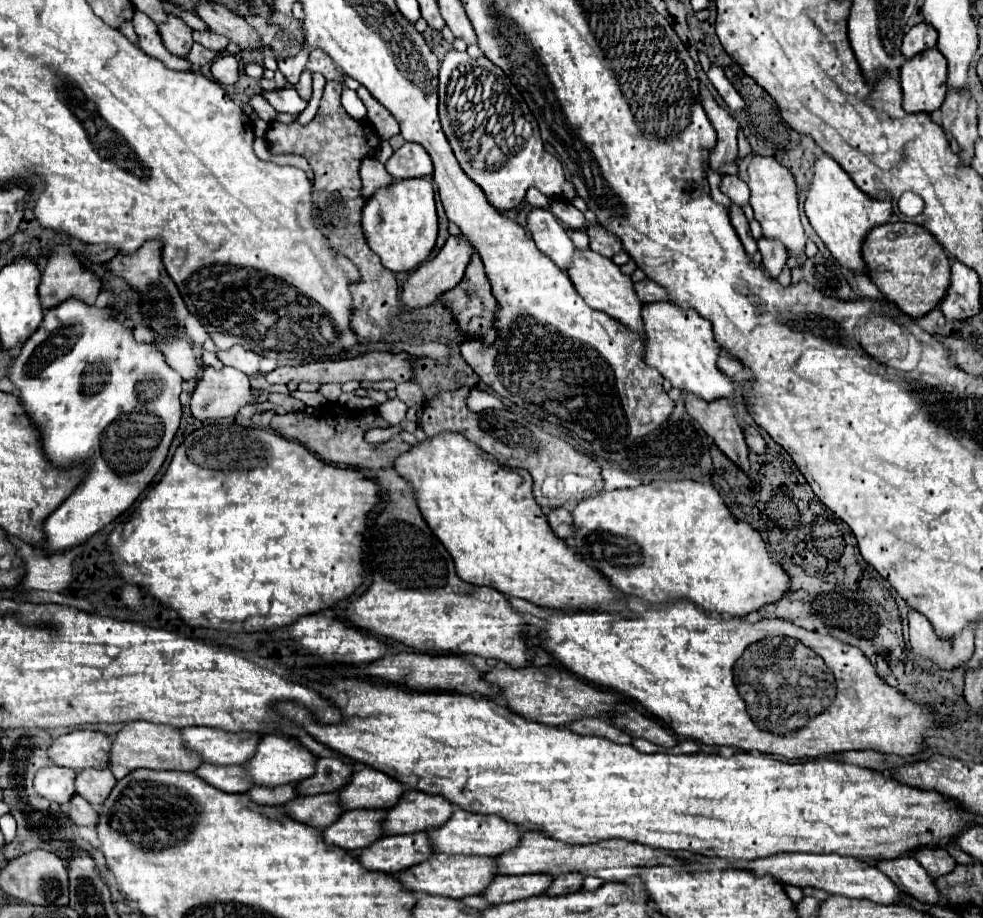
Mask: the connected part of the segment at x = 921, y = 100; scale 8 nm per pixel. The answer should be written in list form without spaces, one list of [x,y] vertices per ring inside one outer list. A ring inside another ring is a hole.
[[[930,48],[906,60],[900,70],[904,108],[908,112],[934,112],[946,96],[946,58]]]

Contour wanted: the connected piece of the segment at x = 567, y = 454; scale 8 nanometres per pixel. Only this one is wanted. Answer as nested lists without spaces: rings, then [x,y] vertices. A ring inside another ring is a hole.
[[[458,388],[454,392],[440,392],[432,400],[424,404],[424,414],[420,426],[428,436],[452,430],[462,432],[464,438],[480,446],[484,452],[492,454],[500,464],[526,468],[534,478],[534,500],[542,508],[556,508],[568,500],[582,500],[594,496],[602,490],[600,466],[586,454],[578,454],[570,444],[560,438],[554,438],[542,432],[536,424],[528,422],[526,418],[506,412],[506,410],[484,410],[472,412],[466,406],[468,388]],[[546,482],[546,492],[544,492]]]

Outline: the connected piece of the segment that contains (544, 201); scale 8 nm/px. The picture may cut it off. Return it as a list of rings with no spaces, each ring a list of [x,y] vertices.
[[[530,188],[528,190],[528,194],[526,194],[526,200],[534,206],[534,208],[542,208],[542,206],[548,206],[548,198],[540,192],[540,190],[536,190],[536,188]]]

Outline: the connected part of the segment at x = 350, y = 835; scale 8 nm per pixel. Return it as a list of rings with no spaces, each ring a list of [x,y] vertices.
[[[346,810],[338,820],[322,830],[324,842],[330,846],[340,846],[344,850],[362,850],[366,842],[382,838],[378,830],[378,814],[382,810]]]

